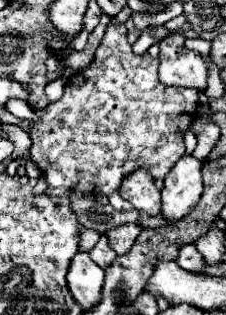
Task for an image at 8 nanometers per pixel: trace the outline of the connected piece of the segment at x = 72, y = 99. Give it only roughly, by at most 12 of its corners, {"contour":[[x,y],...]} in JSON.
{"contour":[[109,24],[29,138],[51,188],[155,186],[199,90]]}

